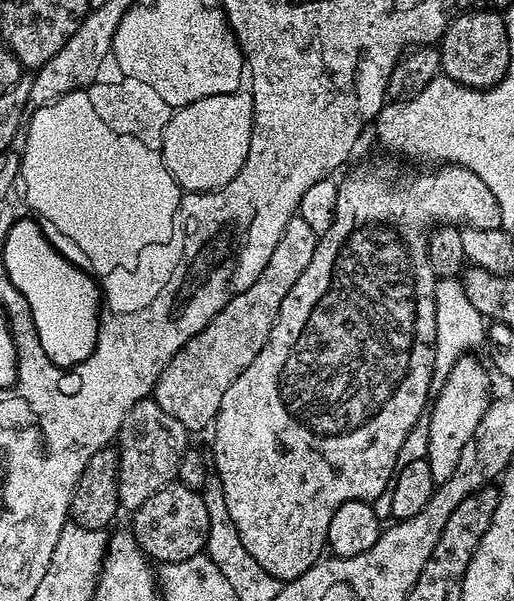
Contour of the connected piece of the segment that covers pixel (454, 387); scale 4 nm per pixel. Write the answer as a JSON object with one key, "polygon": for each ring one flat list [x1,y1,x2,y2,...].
{"polygon":[[474,354,459,358,456,366,452,366,452,370,441,384,442,389,439,392,437,389,428,408,428,419,425,421,428,430,428,454,425,459,432,470,435,485,448,482,448,478,452,478,460,453,464,451,464,445,468,442,468,438,472,438,476,426,480,426,492,399,490,380]]}

